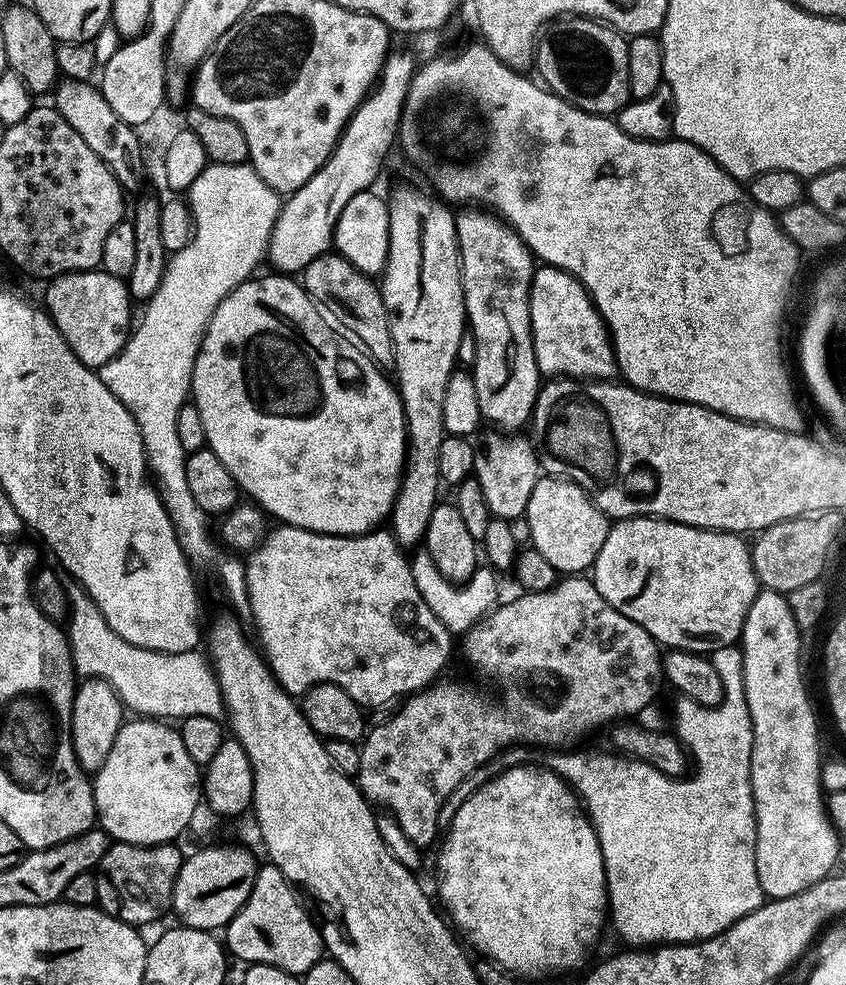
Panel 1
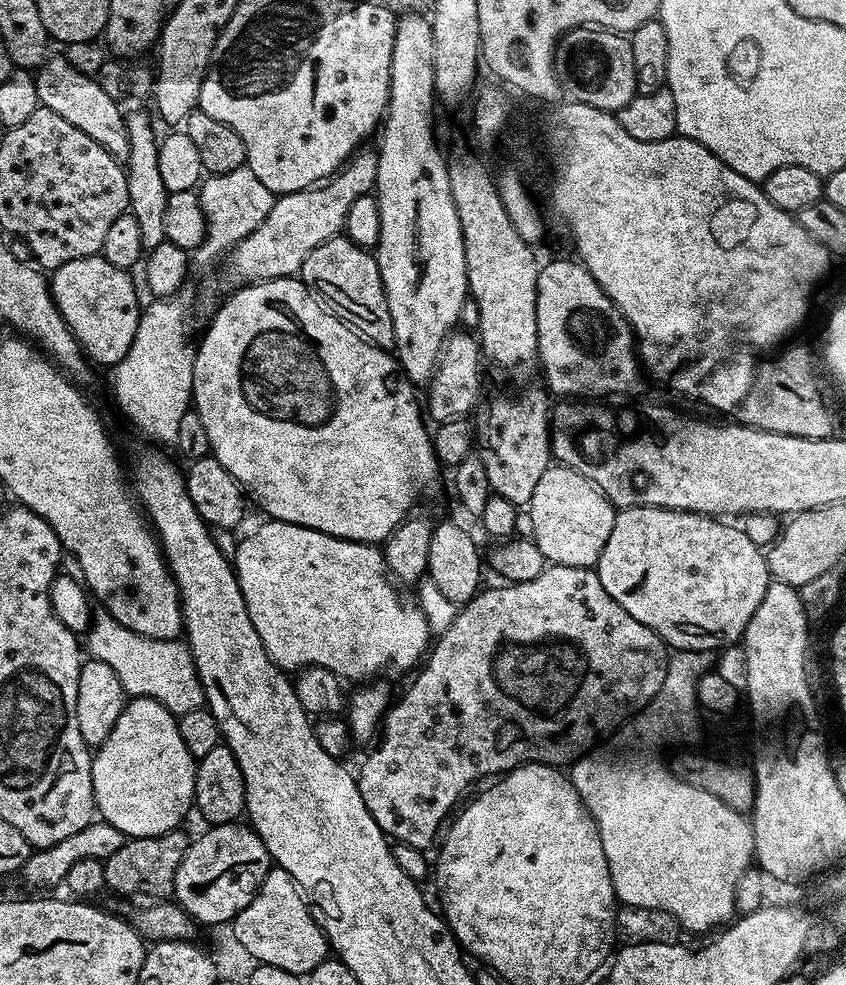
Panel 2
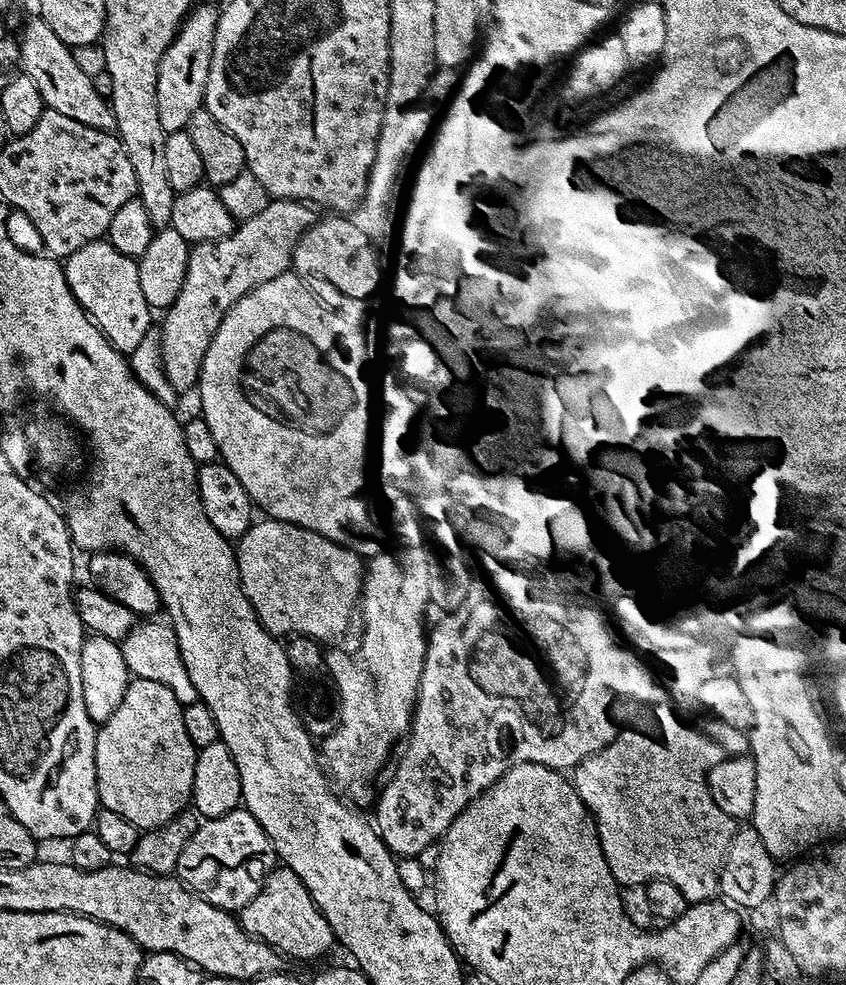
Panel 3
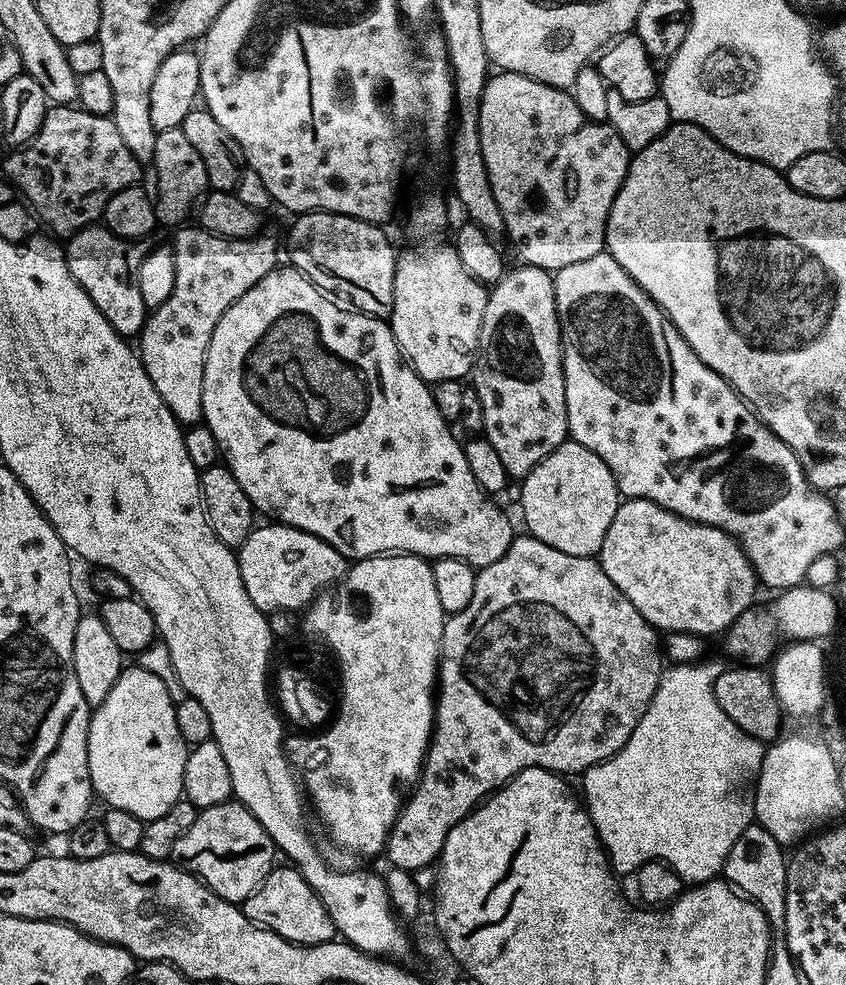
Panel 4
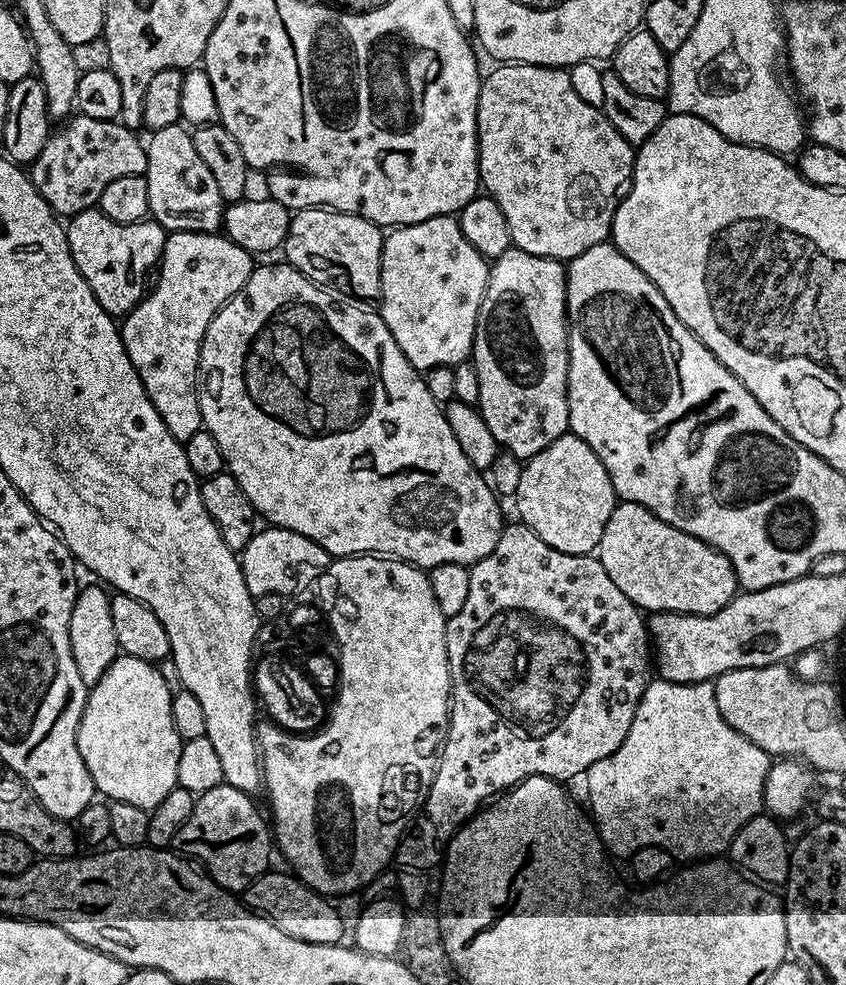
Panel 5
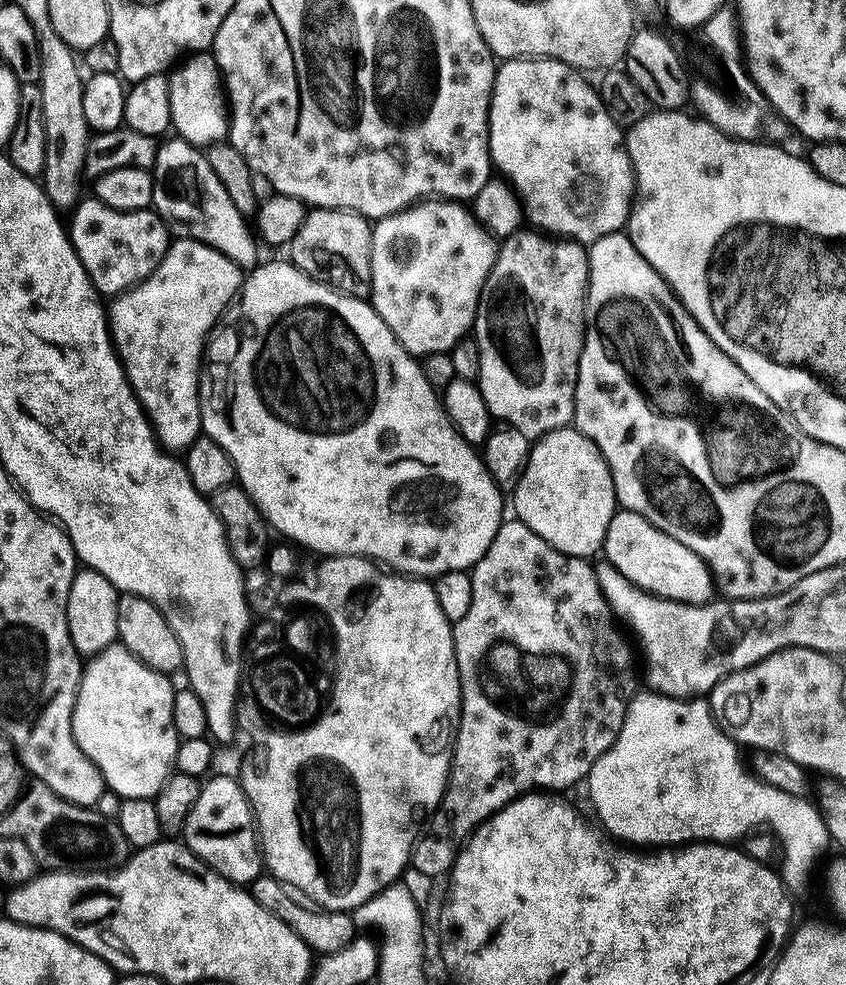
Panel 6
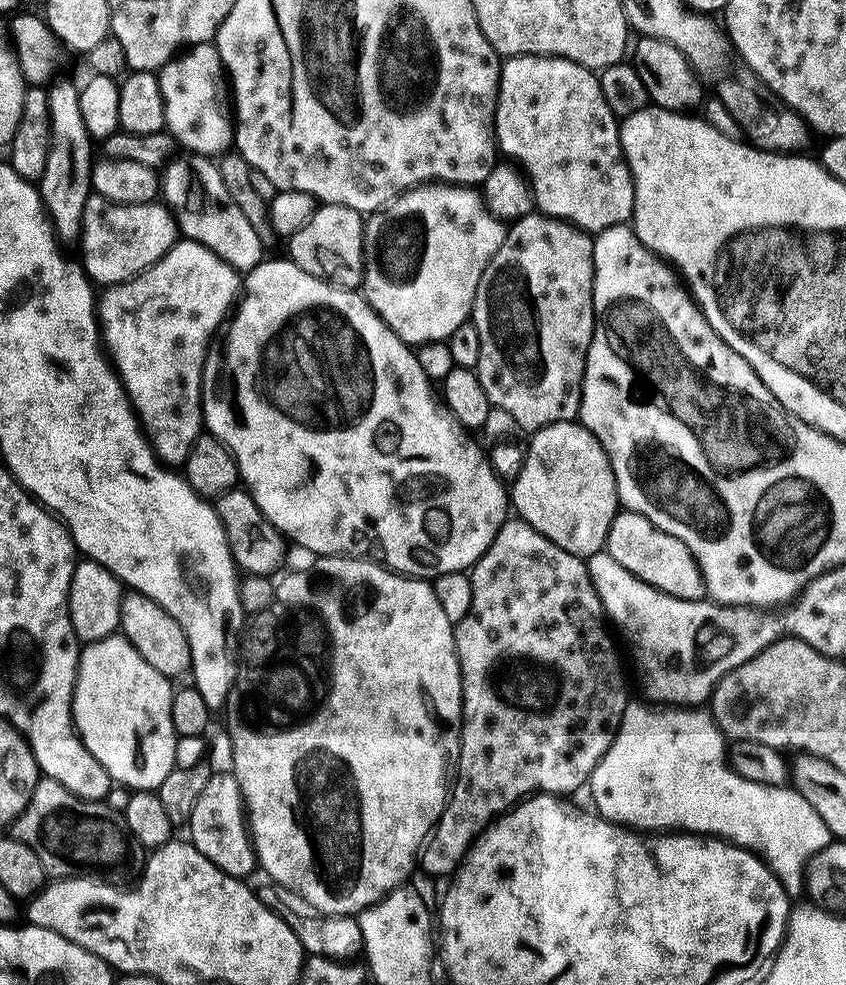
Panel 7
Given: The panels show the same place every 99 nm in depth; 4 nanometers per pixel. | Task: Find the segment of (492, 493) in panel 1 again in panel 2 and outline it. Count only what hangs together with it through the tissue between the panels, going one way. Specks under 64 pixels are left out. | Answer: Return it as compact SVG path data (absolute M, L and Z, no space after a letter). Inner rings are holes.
M528 388L521 396L500 396L481 407L480 417L474 420L474 448L485 466L491 491L517 506L531 505L534 486L553 459L549 397L540 388Z

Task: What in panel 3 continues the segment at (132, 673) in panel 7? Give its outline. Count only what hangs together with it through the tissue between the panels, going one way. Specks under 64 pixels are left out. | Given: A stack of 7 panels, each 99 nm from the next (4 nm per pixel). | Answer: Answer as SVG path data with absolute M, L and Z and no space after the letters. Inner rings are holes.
M129 679L128 689L114 714L105 724L96 729L96 794L105 808L122 814L141 830L156 828L168 820L173 820L179 812L185 811L192 799L194 782L194 762L197 749L186 738L186 728L180 724L182 705L162 682ZM144 747L144 752L136 752Z

